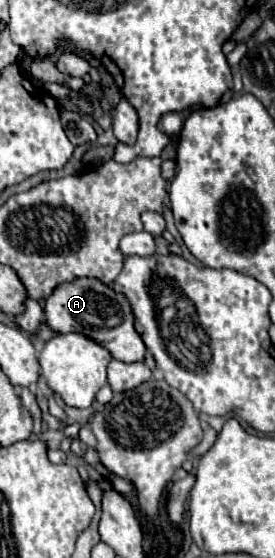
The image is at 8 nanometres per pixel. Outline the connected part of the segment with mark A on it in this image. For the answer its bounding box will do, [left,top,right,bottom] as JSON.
[45,279,145,363]

